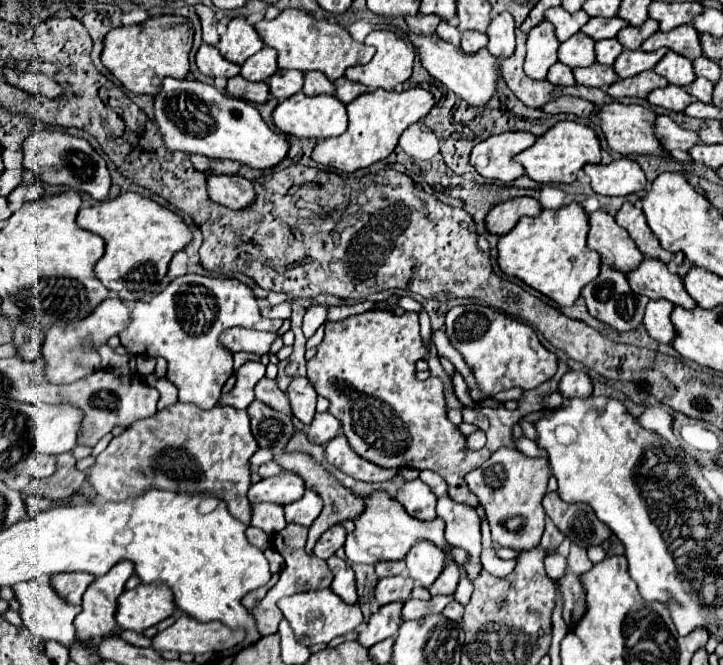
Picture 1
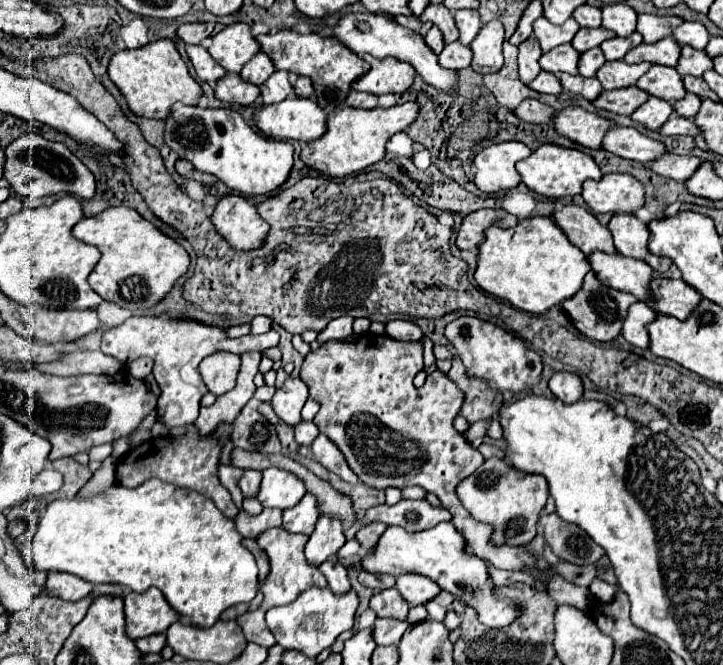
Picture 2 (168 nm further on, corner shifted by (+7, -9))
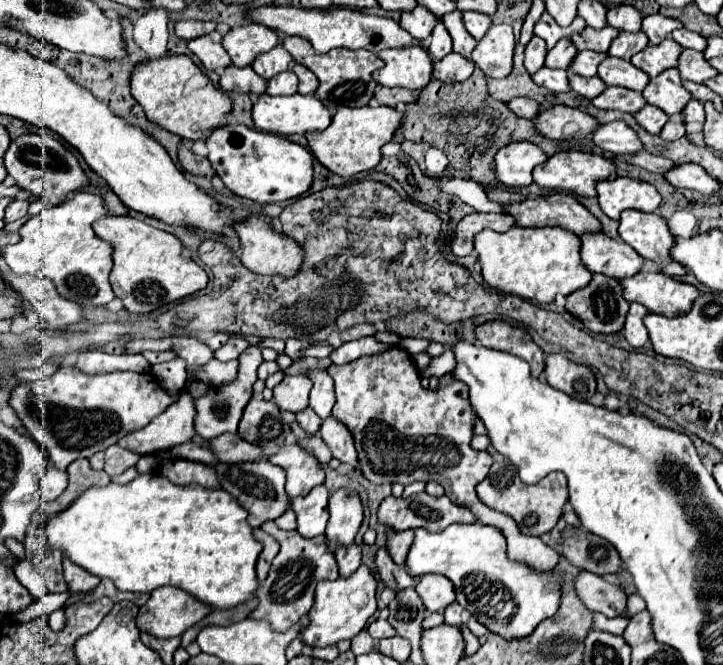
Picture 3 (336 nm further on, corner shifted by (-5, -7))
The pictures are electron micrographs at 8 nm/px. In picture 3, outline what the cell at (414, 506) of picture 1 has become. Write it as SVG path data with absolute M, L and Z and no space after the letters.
M418 493L418 495L412 495L408 499L404 497L394 497L394 495L388 495L380 509L378 509L378 519L386 525L390 525L394 531L406 531L406 529L428 529L430 533L440 533L444 531L448 525L452 523L476 523L478 519L472 515L472 511L460 507L460 505L454 505L446 495L442 497L432 497L428 493Z

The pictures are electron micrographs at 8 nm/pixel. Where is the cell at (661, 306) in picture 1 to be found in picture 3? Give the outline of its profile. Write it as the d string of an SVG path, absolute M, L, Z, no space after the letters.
M630 303L630 311L626 315L626 323L624 323L622 333L624 333L626 341L634 349L638 349L638 347L642 347L642 345L646 345L650 341L648 331L646 331L646 327L642 323L642 319L644 319L646 313L648 313L648 309L640 307L640 303Z

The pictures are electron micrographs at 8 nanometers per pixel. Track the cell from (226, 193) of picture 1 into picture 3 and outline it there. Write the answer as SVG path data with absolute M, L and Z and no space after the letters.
M250 215L248 221L238 223L236 233L240 237L240 247L242 247L242 255L240 255L242 259L240 261L252 273L258 273L258 275L278 275L278 277L292 277L292 275L300 273L302 249L296 245L294 239L274 231L272 225L270 225L270 219Z

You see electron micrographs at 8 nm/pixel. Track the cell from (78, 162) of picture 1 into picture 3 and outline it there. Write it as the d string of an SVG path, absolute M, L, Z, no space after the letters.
M26 133L14 139L4 153L4 165L8 175L16 179L16 185L30 191L36 197L46 197L50 205L58 205L66 199L68 193L78 191L88 185L78 159L52 135L46 133Z

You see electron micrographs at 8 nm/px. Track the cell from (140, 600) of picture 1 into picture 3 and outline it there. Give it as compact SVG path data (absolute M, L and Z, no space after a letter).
M160 587L152 591L138 613L138 629L160 637L178 637L188 627L202 621L212 609L194 595L178 587Z

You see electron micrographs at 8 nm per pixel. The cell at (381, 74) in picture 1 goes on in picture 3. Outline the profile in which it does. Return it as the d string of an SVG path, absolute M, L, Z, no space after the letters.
M422 45L384 49L378 57L384 61L384 67L374 73L374 79L384 87L424 89L432 79L434 63Z

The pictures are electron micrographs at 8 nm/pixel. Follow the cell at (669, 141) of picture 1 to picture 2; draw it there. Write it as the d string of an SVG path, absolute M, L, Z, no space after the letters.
M620 125L608 131L608 135L604 137L602 149L640 163L652 163L664 155L662 141L650 139L634 127L620 127Z

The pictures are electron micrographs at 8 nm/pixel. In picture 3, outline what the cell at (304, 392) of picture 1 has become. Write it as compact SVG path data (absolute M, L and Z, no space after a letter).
M284 375L284 379L274 387L274 401L280 409L298 413L308 407L308 395L312 381L306 375Z

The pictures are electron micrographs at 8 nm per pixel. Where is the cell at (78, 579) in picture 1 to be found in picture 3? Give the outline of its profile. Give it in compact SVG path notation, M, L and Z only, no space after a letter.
M64 557L64 579L70 591L92 591L100 583L100 577L84 571L82 567L78 567L66 557Z

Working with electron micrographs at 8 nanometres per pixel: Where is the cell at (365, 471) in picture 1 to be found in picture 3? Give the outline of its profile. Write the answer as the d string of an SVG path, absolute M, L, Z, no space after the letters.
M328 417L320 425L320 435L322 435L324 443L332 449L334 459L338 459L342 463L350 463L350 465L358 463L352 433L348 431L348 427L344 423L340 423L334 417Z

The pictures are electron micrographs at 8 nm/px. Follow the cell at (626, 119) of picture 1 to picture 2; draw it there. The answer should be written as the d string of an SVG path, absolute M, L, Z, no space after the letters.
M566 107L556 113L554 127L560 135L588 149L602 149L604 133L608 133L608 129L612 129L614 123L596 113L588 113L582 107Z

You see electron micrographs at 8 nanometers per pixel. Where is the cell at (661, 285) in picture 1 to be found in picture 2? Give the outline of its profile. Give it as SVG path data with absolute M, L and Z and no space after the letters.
M592 253L588 263L596 277L604 281L604 285L632 293L638 301L652 301L650 281L652 281L652 267L640 259L630 259L624 255L606 255L606 253Z

